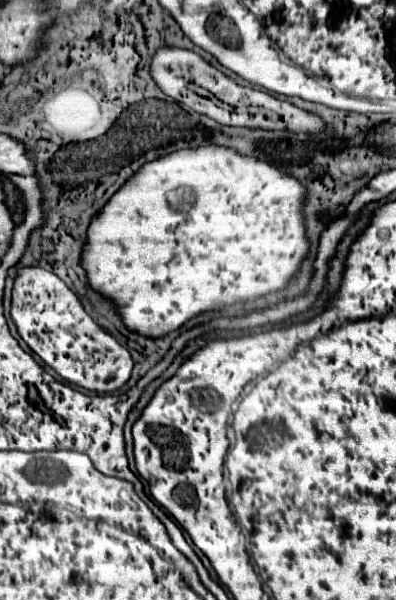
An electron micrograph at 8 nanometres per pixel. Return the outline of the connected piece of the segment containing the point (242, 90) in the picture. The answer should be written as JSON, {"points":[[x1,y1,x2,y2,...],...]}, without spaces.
{"points":[[163,47,155,53,151,63,151,75,159,83,165,95,173,97,181,105,215,119,221,125,235,125,235,127,253,127,253,129,283,129,283,131,309,131,319,133,321,121,317,115,311,115,295,105,275,99,265,91,257,91,251,87,241,87,215,67,211,67,205,59,197,53,187,49]]}

